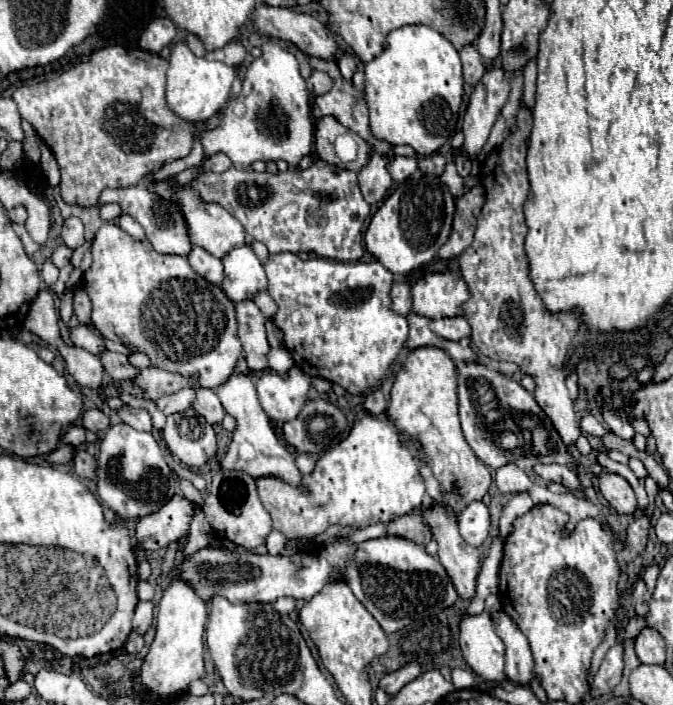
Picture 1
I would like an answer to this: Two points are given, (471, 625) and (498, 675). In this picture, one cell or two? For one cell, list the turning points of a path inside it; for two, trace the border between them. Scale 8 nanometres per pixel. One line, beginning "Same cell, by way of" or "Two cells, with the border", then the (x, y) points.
Same cell, by way of (477, 650)

